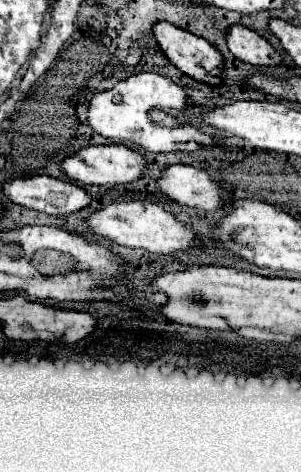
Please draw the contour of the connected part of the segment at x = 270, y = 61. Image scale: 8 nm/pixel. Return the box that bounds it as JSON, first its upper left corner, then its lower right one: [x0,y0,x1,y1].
[229,25,281,67]

